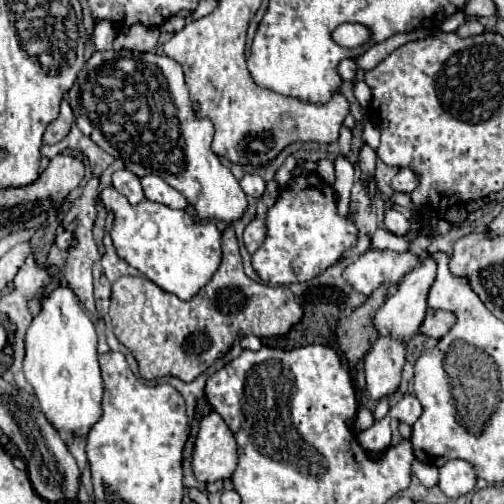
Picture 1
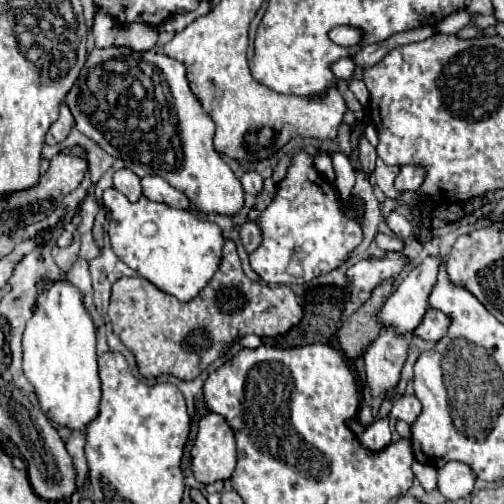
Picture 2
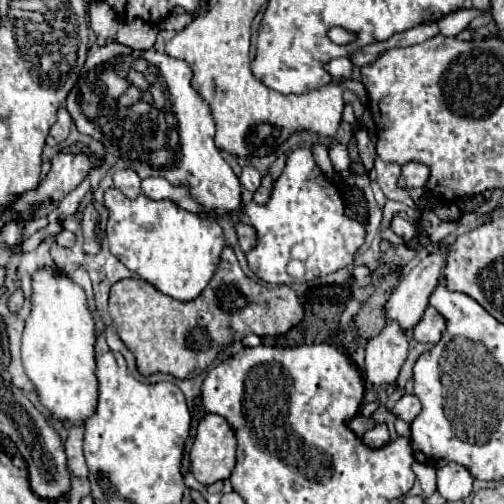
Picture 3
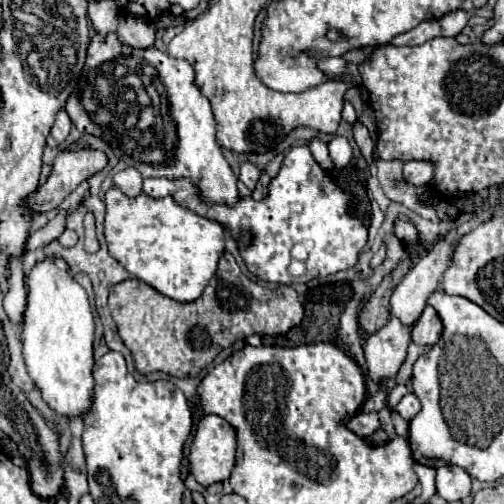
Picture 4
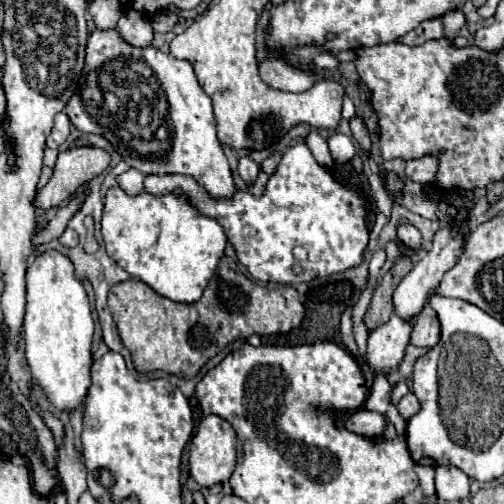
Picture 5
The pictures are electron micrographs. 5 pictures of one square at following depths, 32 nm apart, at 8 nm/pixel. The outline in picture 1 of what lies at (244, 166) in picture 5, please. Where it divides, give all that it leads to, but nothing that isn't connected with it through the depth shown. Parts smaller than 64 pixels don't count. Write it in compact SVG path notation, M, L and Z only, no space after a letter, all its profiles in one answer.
M246 174L240 180L240 186L248 196L254 196L254 198L260 198L264 194L264 190L266 190L266 182L258 174Z

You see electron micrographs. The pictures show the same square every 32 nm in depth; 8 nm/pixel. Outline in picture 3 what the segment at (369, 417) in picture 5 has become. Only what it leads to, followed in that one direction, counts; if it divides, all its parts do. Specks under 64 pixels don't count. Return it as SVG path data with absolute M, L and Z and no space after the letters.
M360 414L354 416L354 418L348 422L348 428L350 428L358 438L362 438L362 434L364 434L366 430L370 430L372 426L374 426L374 418L362 418Z

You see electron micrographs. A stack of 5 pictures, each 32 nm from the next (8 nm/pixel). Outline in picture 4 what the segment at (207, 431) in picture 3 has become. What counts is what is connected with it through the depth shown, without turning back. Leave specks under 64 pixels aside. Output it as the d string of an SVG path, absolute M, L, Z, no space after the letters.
M208 414L198 422L196 428L196 436L190 448L190 474L202 484L202 486L210 486L214 482L222 482L230 478L230 472L234 468L234 460L236 460L236 432L234 428L220 416L216 414Z

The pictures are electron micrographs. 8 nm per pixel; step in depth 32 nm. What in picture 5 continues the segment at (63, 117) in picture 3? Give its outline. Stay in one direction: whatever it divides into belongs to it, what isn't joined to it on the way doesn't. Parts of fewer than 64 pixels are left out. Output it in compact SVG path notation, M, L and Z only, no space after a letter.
M60 112L60 114L56 114L56 122L54 122L54 128L52 128L46 144L50 148L58 148L68 138L68 134L70 134L70 120L64 112Z

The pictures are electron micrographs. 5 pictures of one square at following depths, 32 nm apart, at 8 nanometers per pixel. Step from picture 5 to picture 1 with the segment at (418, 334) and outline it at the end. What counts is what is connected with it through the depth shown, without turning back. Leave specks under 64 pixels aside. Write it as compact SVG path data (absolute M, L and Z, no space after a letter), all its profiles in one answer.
M428 310L426 314L426 320L420 328L422 334L426 336L434 336L434 338L442 338L450 328L452 324L456 322L456 316L454 312L446 312L446 310Z

